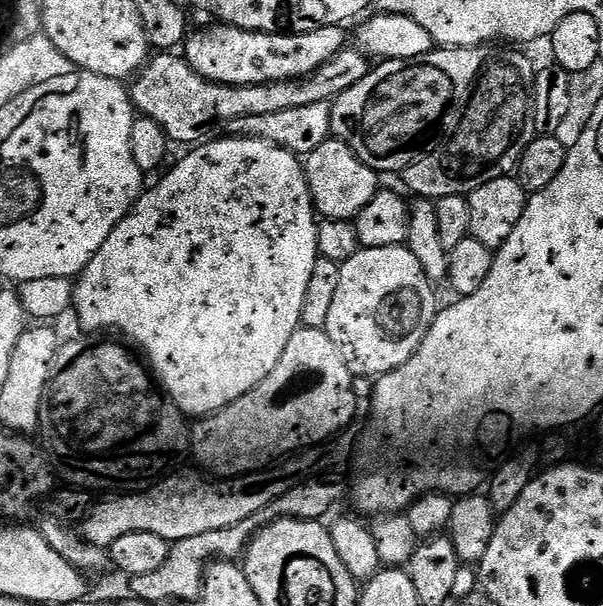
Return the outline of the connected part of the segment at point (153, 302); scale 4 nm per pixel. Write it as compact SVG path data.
M228 134L225 137L225 140L212 138L193 147L189 151L192 152L189 156L182 157L153 188L151 185L141 195L132 211L122 218L122 222L118 222L110 238L102 242L102 250L98 250L94 258L90 258L90 262L75 281L72 293L74 316L80 319L83 331L92 334L100 330L96 328L117 328L129 336L127 339L133 345L141 344L145 352L143 355L160 387L164 389L168 399L173 400L189 418L203 418L221 412L227 404L254 390L254 386L258 386L258 382L262 382L262 378L266 378L266 374L270 374L270 370L278 366L278 358L282 358L296 329L301 327L302 302L306 302L306 286L310 282L316 257L320 255L316 229L318 213L312 205L310 186L301 157L287 152L274 142L259 140L257 136Z

